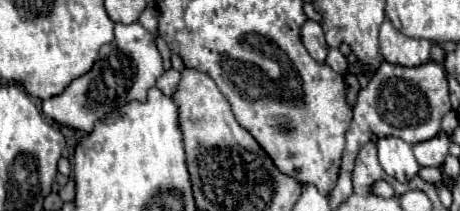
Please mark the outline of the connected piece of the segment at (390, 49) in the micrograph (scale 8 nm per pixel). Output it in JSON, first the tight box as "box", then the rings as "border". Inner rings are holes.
{"box":[379,19,431,67],"border":[[[385,19],[379,31],[379,47],[385,61],[413,67],[429,61],[431,41],[407,37],[401,31],[397,31],[389,19]]]}

